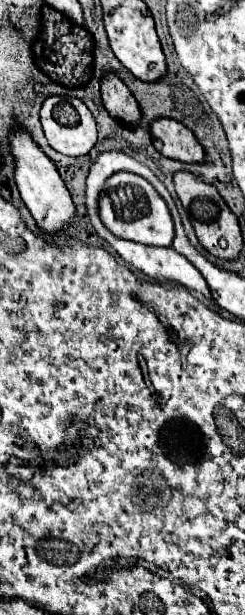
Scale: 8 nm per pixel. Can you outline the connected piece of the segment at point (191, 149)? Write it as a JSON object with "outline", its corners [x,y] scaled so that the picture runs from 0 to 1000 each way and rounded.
{"outline":[[[641,192],[641,202],[616,202],[624,237],[682,257],[739,263],[829,263],[829,241],[796,231],[796,218],[739,198],[698,192]]]}

